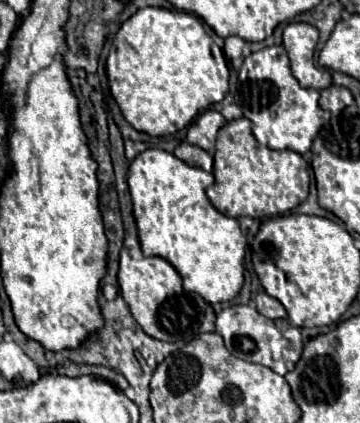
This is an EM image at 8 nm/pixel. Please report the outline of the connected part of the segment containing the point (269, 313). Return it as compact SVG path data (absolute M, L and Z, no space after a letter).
M259 292L257 296L255 296L255 306L257 306L257 310L263 314L263 316L267 316L267 318L287 318L287 312L285 312L285 308L283 308L283 304L277 300L277 298L273 298L273 296L269 296L267 292Z

